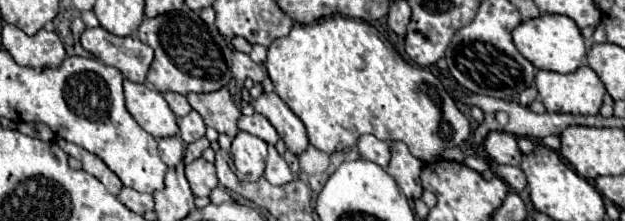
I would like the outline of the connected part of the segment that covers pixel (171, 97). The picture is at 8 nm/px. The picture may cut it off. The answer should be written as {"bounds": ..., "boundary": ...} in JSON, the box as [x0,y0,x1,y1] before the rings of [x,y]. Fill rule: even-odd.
{"bounds":[163,92,191,116],"boundary":[[[165,92],[163,96],[165,96],[169,108],[175,112],[175,116],[185,116],[185,114],[191,112],[191,106],[189,106],[189,102],[187,102],[185,96],[181,96],[177,92]]]}

